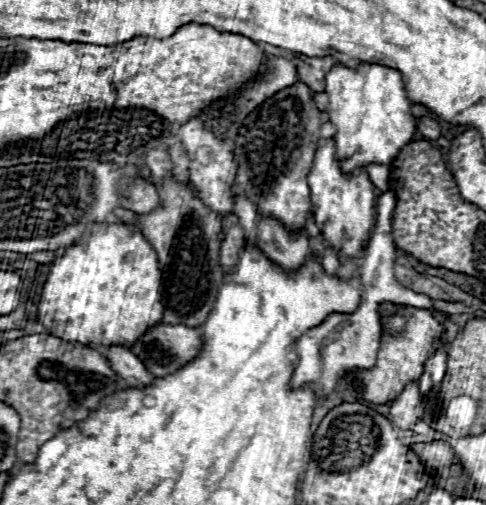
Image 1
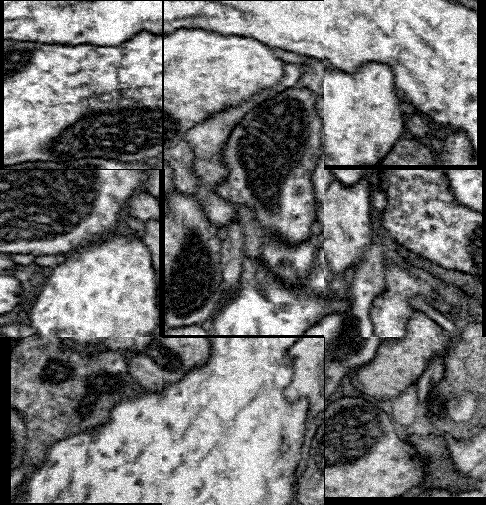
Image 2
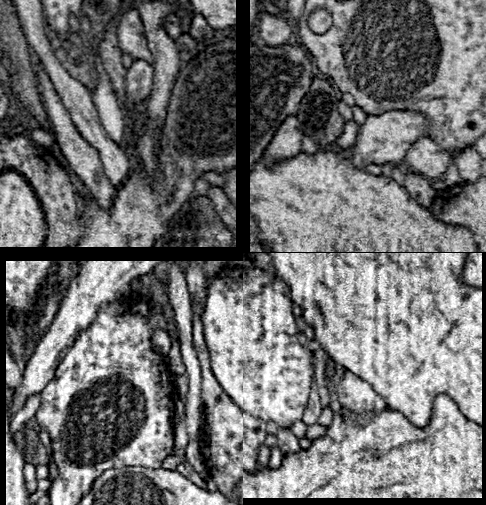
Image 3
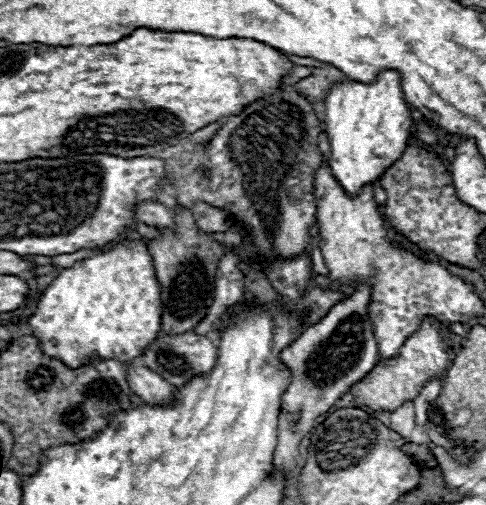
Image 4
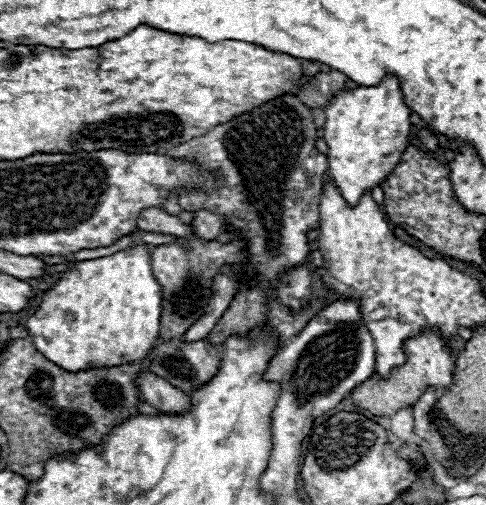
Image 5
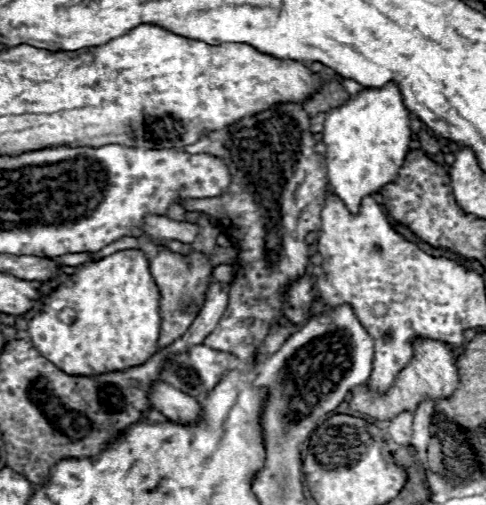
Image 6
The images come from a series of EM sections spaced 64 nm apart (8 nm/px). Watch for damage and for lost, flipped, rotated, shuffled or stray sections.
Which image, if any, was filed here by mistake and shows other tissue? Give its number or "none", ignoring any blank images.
3

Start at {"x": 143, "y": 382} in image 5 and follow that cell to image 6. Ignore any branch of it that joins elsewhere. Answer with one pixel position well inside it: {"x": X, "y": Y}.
{"x": 181, "y": 409}

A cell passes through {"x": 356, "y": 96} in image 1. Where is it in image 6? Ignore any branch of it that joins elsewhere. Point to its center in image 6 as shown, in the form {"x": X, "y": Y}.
{"x": 367, "y": 140}

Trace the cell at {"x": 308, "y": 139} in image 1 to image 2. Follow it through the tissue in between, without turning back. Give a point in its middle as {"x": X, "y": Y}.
{"x": 270, "y": 157}

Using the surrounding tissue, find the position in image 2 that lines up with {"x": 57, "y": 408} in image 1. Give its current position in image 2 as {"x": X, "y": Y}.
{"x": 67, "y": 405}

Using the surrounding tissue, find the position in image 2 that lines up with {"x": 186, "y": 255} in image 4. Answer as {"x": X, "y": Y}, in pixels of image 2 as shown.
{"x": 189, "y": 253}

